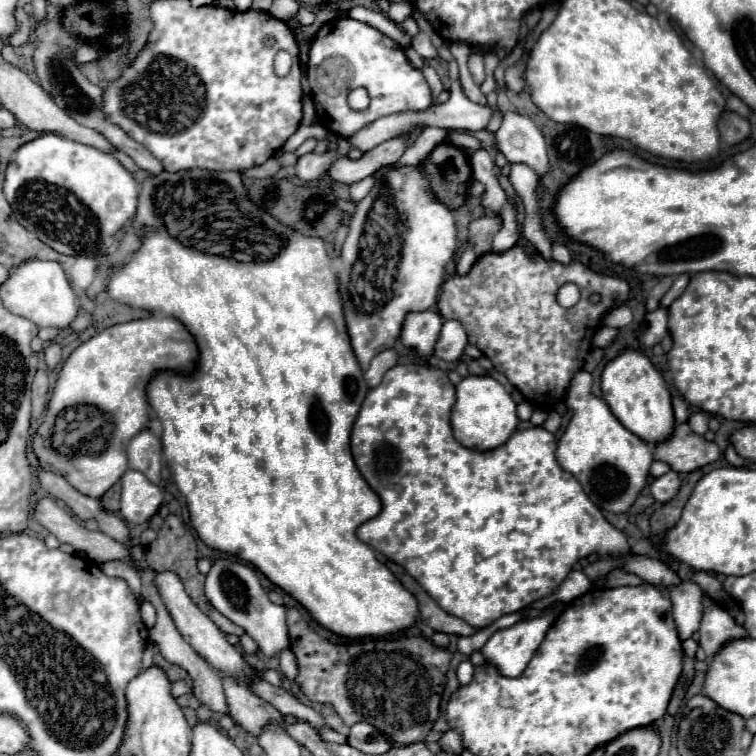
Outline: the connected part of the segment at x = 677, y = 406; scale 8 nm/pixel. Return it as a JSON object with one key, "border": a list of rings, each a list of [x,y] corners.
{"border":[[[679,395],[673,397],[673,415],[675,415],[675,423],[685,423],[689,419],[687,403]]]}

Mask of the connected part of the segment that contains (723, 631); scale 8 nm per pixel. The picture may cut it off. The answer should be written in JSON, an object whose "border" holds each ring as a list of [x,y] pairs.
{"border":[[[709,599],[705,601],[705,615],[699,629],[699,645],[705,649],[709,657],[713,657],[717,649],[729,639],[743,637],[743,635],[747,635],[747,631],[739,627],[725,609],[717,607]]]}

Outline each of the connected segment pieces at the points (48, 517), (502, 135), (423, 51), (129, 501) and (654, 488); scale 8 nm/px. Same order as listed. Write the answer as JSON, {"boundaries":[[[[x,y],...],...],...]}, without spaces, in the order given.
{"boundaries":[[[[39,497],[33,515],[61,543],[69,543],[77,551],[85,551],[87,557],[95,563],[129,559],[129,551],[121,543],[117,543],[115,539],[107,537],[101,531],[85,529],[71,513],[59,507],[51,497]]],[[[513,111],[503,113],[503,121],[495,131],[495,139],[497,149],[507,157],[507,161],[525,163],[539,175],[551,169],[545,139],[529,117]]],[[[425,25],[419,27],[419,33],[413,37],[411,47],[413,47],[421,57],[425,57],[425,59],[439,57],[439,55],[437,55],[437,49],[435,49],[433,43],[431,43],[431,29],[425,27]]],[[[127,469],[121,477],[121,517],[127,523],[149,521],[163,501],[163,493],[157,485],[149,483],[141,471]]],[[[667,471],[665,475],[653,479],[653,483],[649,485],[649,491],[659,503],[667,503],[677,495],[679,485],[681,485],[679,475],[675,471]]]]}

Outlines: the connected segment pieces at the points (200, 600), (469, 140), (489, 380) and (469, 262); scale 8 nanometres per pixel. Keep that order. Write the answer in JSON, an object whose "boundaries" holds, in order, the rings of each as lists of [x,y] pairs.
{"boundaries":[[[[167,515],[163,527],[159,529],[157,539],[147,545],[147,561],[149,561],[149,565],[151,565],[155,571],[173,571],[173,573],[177,573],[179,579],[181,579],[183,585],[185,585],[187,595],[193,599],[193,603],[195,603],[203,613],[207,613],[223,633],[233,633],[233,635],[243,635],[243,633],[245,633],[245,631],[243,631],[241,627],[237,627],[233,621],[225,619],[225,615],[221,615],[221,613],[205,599],[205,593],[203,593],[205,575],[201,575],[201,573],[197,571],[197,545],[195,545],[195,537],[191,535],[191,531],[189,531],[175,515]]],[[[449,131],[449,139],[451,139],[451,143],[455,147],[461,147],[461,149],[473,149],[473,151],[481,149],[479,139],[475,139],[471,135],[463,135],[463,133],[457,133],[457,131]]],[[[467,375],[455,385],[455,405],[451,411],[451,427],[453,437],[469,449],[475,451],[489,451],[499,445],[503,445],[511,433],[517,429],[517,413],[515,413],[515,401],[511,395],[503,389],[501,383],[497,383],[493,377],[481,377],[481,375]]],[[[469,244],[461,259],[456,264],[456,273],[458,273],[459,275],[467,274],[475,263],[476,259],[477,257],[473,251],[473,247],[471,244]]]]}

